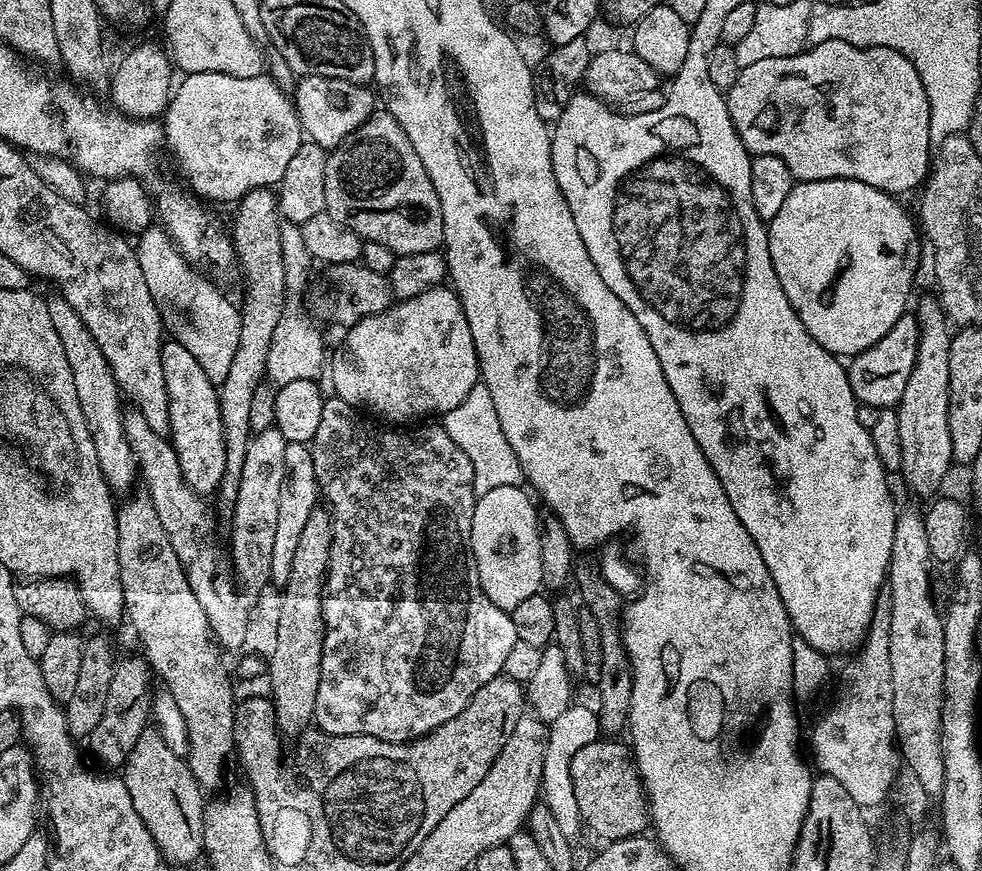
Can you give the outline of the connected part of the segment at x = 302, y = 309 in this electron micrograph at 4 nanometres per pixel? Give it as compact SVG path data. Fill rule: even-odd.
M283 219L280 223L279 237L282 241L284 284L282 318L274 328L274 338L271 340L265 372L267 379L277 387L289 382L317 381L328 362L324 352L324 340L314 326L305 304L310 268L314 266L314 261L306 242L303 241L300 225Z

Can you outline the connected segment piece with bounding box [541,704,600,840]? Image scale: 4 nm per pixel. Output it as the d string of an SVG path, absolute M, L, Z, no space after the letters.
M570 704L557 718L549 721L546 732L543 772L541 775L541 793L544 803L551 810L556 826L563 839L574 837L581 831L582 821L578 814L578 804L575 801L573 783L570 782L569 764L574 754L599 737L597 713L586 706Z

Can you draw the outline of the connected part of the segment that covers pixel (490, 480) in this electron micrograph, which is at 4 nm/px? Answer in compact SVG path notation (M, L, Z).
M477 382L474 390L466 394L466 402L462 406L454 406L442 418L442 427L454 442L470 458L470 466L474 470L474 486L477 493L489 492L500 486L517 486L524 480L524 471L510 450L510 442L506 442L506 434L502 434L502 422L498 422L498 414L494 410L494 398L490 398L490 390L482 382Z

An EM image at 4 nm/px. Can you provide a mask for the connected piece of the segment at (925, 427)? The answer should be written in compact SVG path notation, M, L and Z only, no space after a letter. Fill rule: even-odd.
M939 299L922 301L914 309L914 315L920 323L918 354L914 358L914 370L910 370L910 382L906 382L906 390L902 390L902 398L896 408L898 438L902 446L900 466L902 477L909 488L920 496L932 498L941 491L940 483L943 482L948 467L953 467L954 464L948 425L950 342L953 333L948 332L950 321L945 316Z

